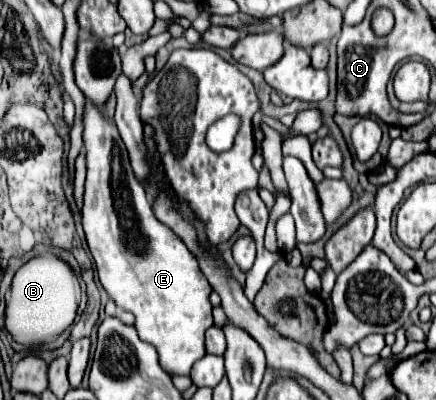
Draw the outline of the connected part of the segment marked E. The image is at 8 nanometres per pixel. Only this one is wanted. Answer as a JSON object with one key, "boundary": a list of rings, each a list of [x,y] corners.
{"boundary":[[[86,103],[84,113],[84,149],[88,175],[82,207],[82,225],[98,269],[100,283],[120,309],[130,311],[136,317],[134,327],[138,329],[142,341],[156,347],[162,369],[168,375],[190,377],[192,365],[206,355],[204,333],[212,325],[212,305],[208,299],[212,287],[184,241],[168,225],[156,219],[152,203],[148,201],[140,179],[132,171],[128,151],[116,131],[116,125],[90,103]]]}

